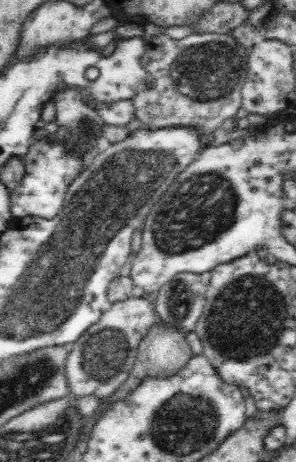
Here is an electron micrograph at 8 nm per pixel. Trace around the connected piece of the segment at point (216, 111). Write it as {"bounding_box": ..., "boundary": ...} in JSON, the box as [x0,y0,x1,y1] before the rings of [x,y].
{"bounding_box":[132,34,249,134],"boundary":[[[196,34],[172,40],[168,36],[156,35],[145,40],[148,60],[148,75],[151,86],[132,99],[134,118],[142,122],[144,128],[156,130],[168,126],[193,127],[202,134],[212,134],[214,128],[222,126],[222,122],[234,116],[241,107],[241,91],[246,83],[248,72],[249,50],[241,46],[229,34]]]}

